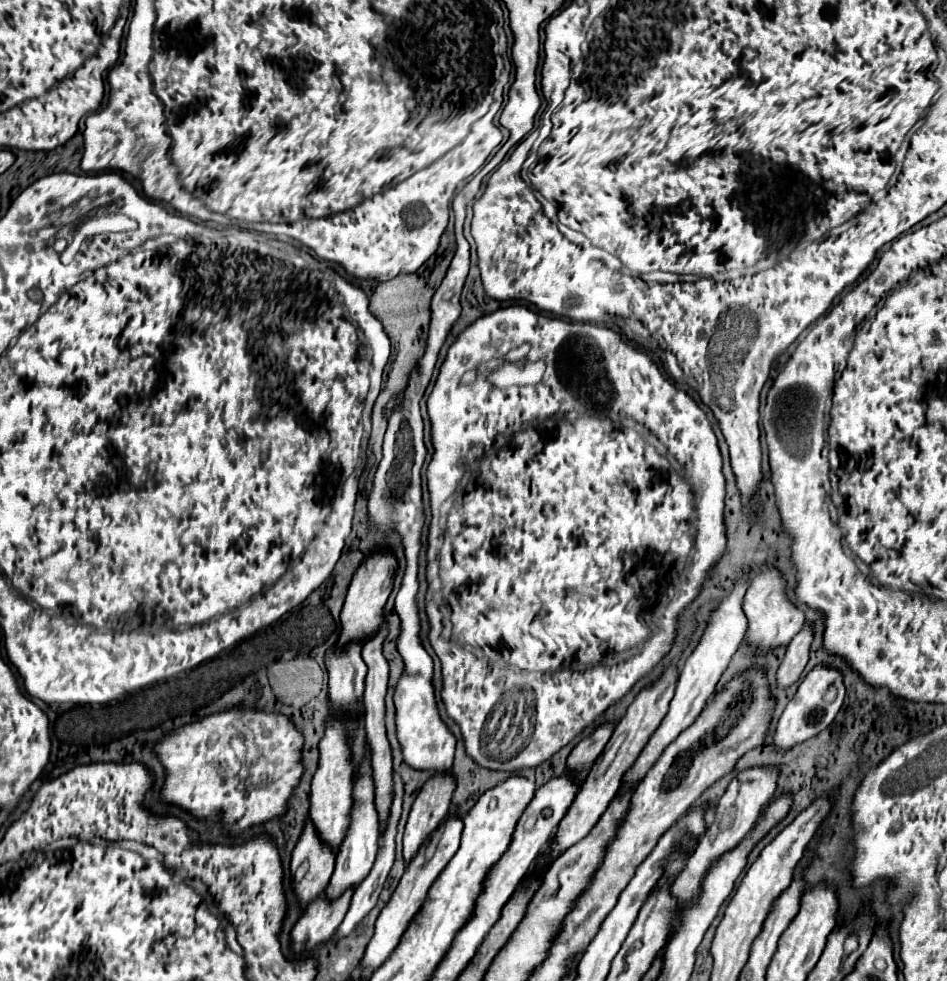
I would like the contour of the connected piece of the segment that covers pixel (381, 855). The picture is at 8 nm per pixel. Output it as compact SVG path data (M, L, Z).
M394 773L392 807L390 807L390 815L388 815L388 819L386 819L386 827L384 827L384 831L382 831L382 835L380 835L380 839L378 839L376 861L374 861L370 873L366 875L366 879L356 887L356 891L354 891L354 895L352 895L350 909L348 909L348 913L346 913L344 921L342 921L342 925L338 927L338 933L336 933L338 937L346 937L346 935L350 935L350 933L354 931L354 927L356 927L356 925L358 925L358 923L372 911L372 907L374 907L376 901L378 901L378 895L380 895L380 891L382 891L382 885L384 885L384 881L386 881L386 877L388 877L388 871L392 869L392 863L394 863L394 837L396 837L396 825L398 825L398 819L400 819L400 813L402 813L402 795L404 795L404 789L402 789L400 775Z

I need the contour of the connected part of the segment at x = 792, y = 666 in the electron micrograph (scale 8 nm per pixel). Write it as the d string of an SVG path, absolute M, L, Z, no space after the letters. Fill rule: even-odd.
M806 623L802 627L802 631L790 641L790 645L786 649L786 657L778 669L778 685L780 687L788 687L794 681L798 681L800 673L804 671L804 667L808 663L812 639L814 639L814 627L810 623Z

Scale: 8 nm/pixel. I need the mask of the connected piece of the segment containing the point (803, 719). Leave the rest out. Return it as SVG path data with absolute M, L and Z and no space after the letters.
M826 663L816 665L806 675L806 679L800 683L792 701L786 705L786 709L778 721L778 727L776 727L776 735L774 735L776 745L782 749L790 749L792 745L814 737L816 733L820 733L822 729L826 729L832 723L832 719L836 717L836 713L842 707L842 701L844 701L842 675Z

